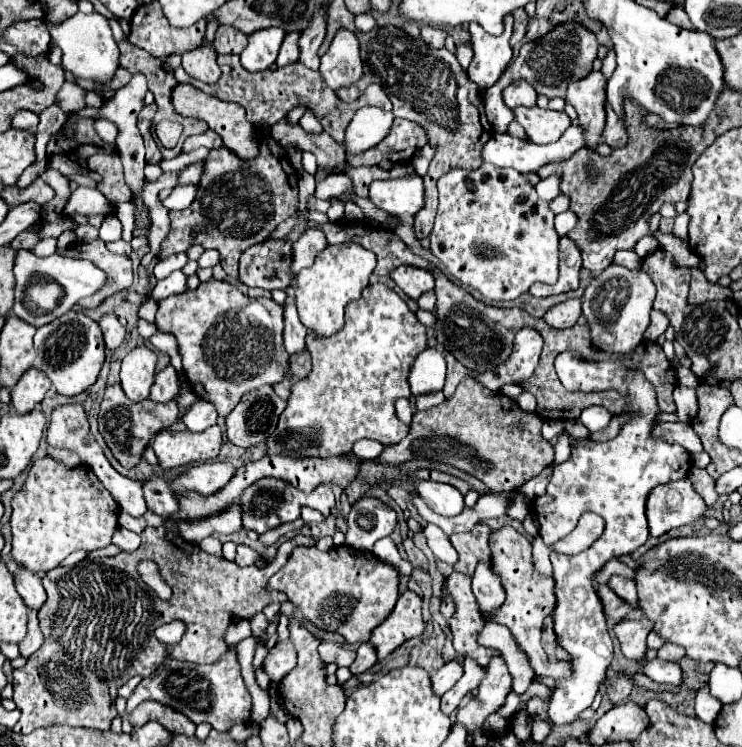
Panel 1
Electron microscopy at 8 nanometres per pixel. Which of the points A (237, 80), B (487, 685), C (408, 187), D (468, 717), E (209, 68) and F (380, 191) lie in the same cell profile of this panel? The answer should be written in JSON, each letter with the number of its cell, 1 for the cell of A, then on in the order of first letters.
{"A":1,"B":2,"C":3,"D":2,"E":4,"F":3}

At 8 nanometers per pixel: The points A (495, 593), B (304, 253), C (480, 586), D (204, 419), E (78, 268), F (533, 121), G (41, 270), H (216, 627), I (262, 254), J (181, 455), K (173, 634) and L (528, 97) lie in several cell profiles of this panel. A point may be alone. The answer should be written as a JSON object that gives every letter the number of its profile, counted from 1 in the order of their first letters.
{"A":1,"B":2,"C":1,"D":3,"E":4,"F":5,"G":4,"H":6,"I":7,"J":8,"K":9,"L":10}

